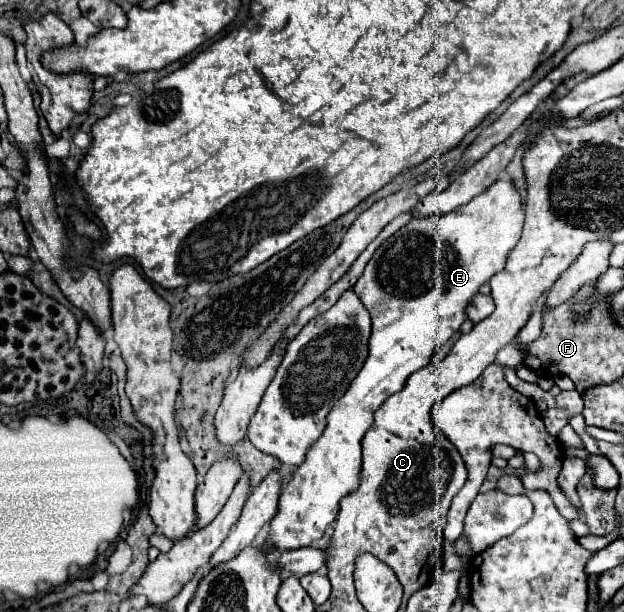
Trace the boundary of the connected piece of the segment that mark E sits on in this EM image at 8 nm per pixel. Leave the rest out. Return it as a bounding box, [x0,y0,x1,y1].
[268,179,524,549]

